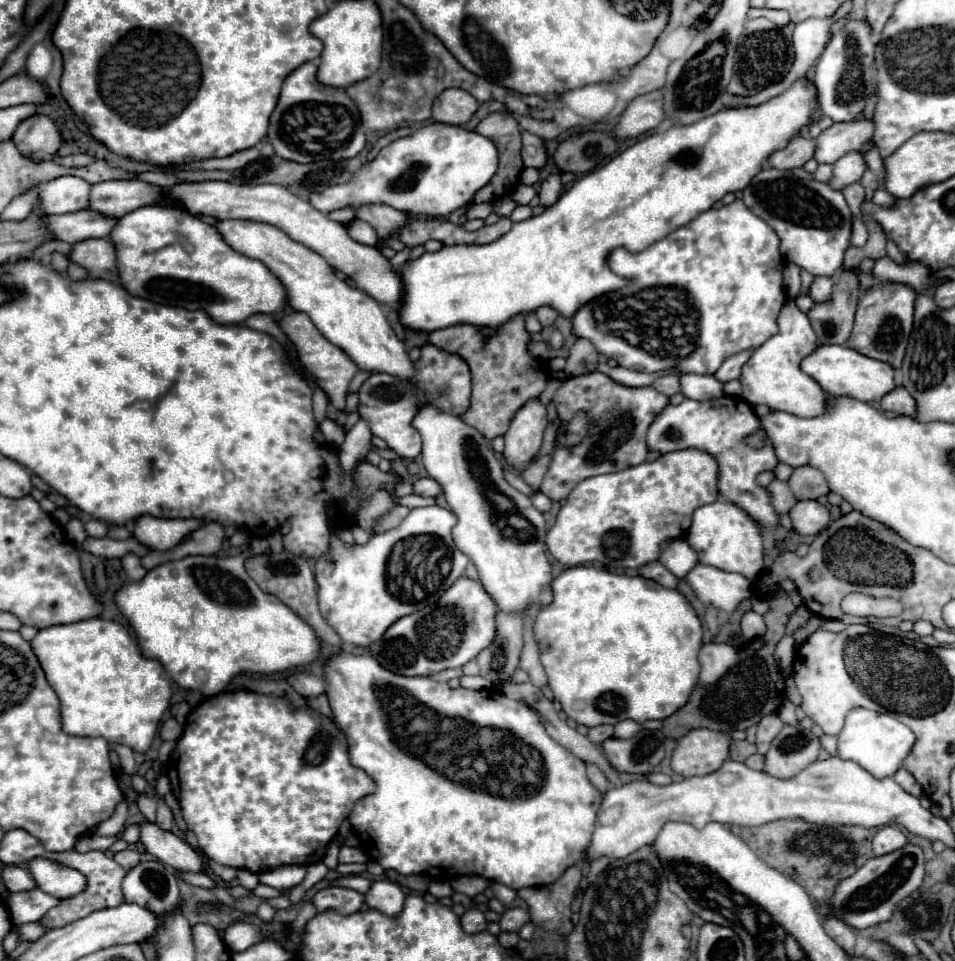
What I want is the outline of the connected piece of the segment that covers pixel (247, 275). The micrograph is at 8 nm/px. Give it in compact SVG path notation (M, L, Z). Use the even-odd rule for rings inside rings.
M139 207L117 219L109 241L117 249L119 283L141 299L201 309L217 323L243 323L255 313L271 315L285 303L283 285L261 261L237 253L213 225L177 207Z

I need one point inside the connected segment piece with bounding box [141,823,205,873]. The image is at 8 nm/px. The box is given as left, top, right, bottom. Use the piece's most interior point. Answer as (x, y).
(169, 848)

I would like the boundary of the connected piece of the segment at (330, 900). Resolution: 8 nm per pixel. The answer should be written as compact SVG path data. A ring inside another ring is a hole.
M327 887L327 889L317 891L311 897L311 903L315 905L317 913L333 909L341 915L351 915L351 913L359 911L359 907L363 903L363 895L353 889L345 889L345 887Z

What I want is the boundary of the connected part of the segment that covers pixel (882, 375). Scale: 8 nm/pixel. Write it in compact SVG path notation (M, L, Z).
M821 345L813 355L803 359L801 369L811 375L827 395L833 397L853 397L859 401L881 401L895 383L895 369L889 363L881 363L877 359L869 359L845 345Z

